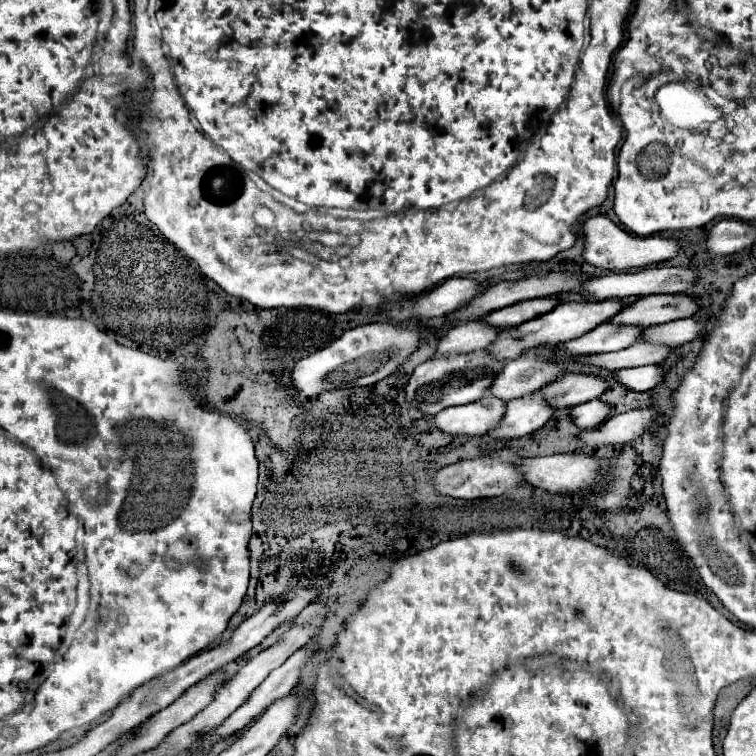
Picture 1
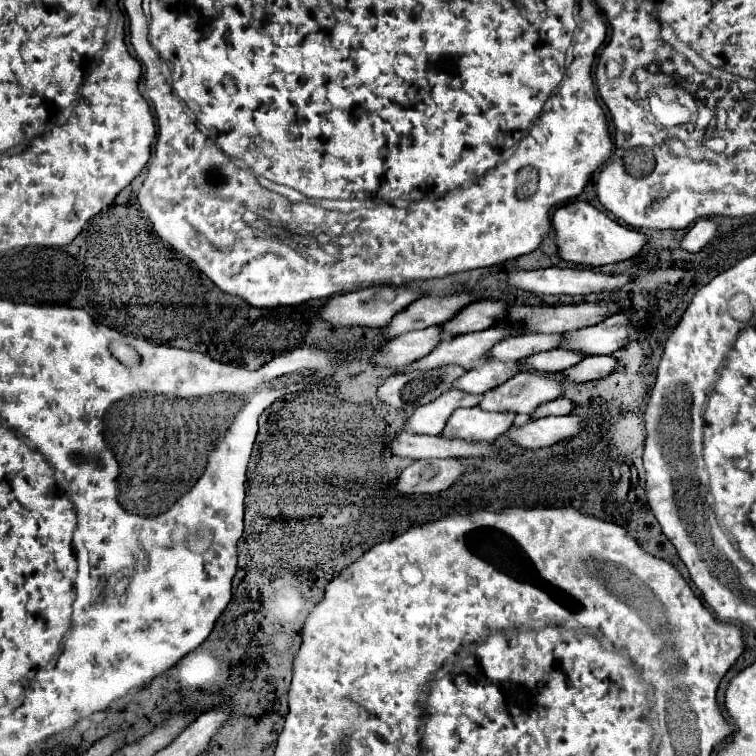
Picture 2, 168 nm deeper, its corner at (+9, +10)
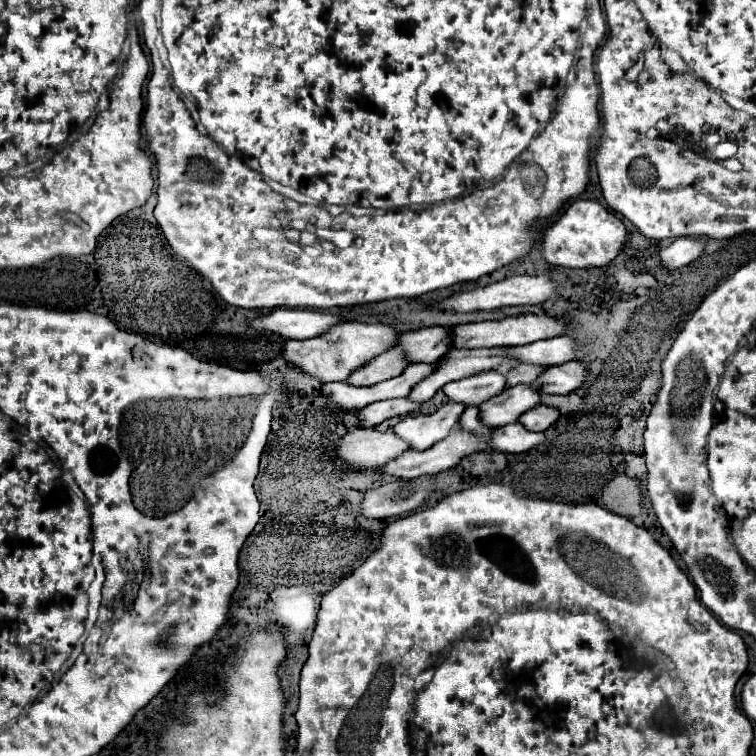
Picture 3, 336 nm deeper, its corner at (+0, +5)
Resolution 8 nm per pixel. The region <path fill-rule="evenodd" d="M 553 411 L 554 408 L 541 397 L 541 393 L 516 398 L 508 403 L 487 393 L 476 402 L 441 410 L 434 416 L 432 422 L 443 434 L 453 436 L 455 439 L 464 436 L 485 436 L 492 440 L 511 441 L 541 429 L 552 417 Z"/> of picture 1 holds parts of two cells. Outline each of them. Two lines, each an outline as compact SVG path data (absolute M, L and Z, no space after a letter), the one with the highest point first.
M487 393L476 402L441 410L432 422L443 434L455 439L464 436L485 436L499 424L505 411L506 402Z
M541 393L516 398L506 403L501 421L485 437L507 441L522 438L541 429L552 417L553 411L554 408L541 397Z

